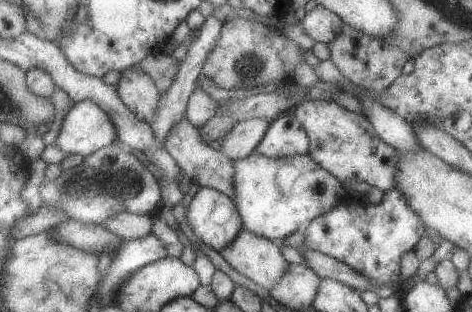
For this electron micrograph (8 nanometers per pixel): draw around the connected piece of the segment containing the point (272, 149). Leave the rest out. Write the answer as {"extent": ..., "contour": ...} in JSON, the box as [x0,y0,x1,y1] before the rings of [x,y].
{"extent":[256,111,309,158],"contour":[[[292,111],[273,121],[256,154],[271,158],[289,158],[309,154],[309,137]]]}

